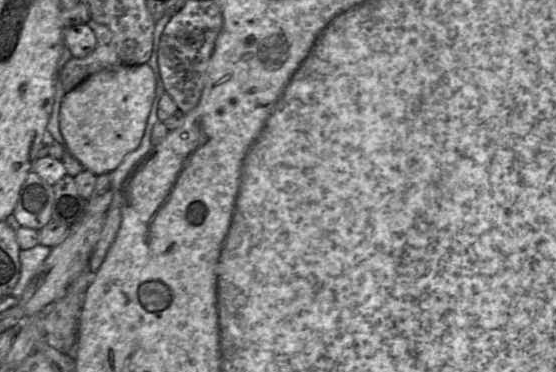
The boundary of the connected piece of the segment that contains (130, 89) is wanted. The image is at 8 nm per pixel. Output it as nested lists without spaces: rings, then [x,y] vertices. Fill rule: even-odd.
[[[147,63],[92,74],[62,99],[59,127],[70,153],[95,175],[113,172],[139,146],[154,97],[155,75]]]

